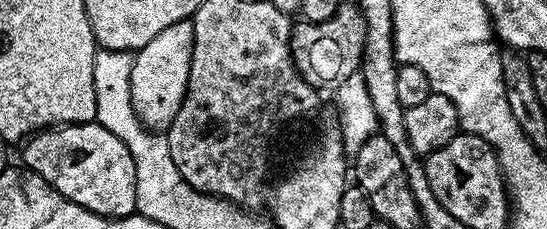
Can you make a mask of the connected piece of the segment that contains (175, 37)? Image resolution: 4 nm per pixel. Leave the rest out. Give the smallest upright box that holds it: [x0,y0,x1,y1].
[130,19,194,134]

